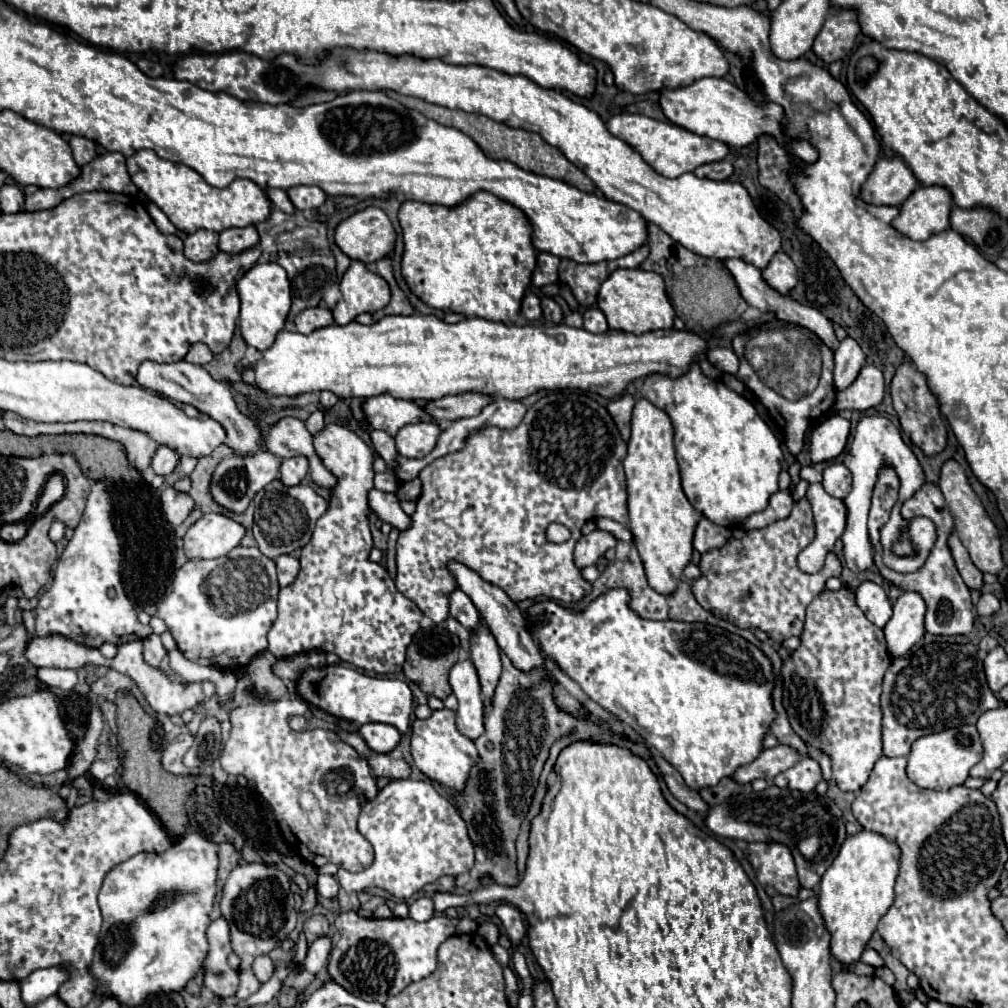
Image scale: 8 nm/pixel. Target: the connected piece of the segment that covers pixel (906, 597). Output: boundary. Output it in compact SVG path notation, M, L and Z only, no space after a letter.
M906 592L896 600L894 614L884 626L888 652L892 656L904 656L924 636L924 612L926 604L916 592Z

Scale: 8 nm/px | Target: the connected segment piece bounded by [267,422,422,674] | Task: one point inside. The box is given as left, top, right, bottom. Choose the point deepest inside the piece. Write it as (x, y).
(342, 603)

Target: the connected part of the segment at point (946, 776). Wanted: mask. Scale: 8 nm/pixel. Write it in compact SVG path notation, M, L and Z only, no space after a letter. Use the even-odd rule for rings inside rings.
M964 724L964 726L958 726L958 728L950 728L950 730L944 730L944 732L938 732L938 734L918 738L912 744L912 750L908 754L906 774L920 788L948 790L952 786L964 784L970 768L980 758L982 758L982 744L980 744L980 738L978 738L978 730L976 730L976 726Z

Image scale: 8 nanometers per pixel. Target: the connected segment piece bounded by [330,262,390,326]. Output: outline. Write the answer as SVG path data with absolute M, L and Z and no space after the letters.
M354 262L342 282L340 282L342 298L330 310L334 322L344 326L352 322L362 312L376 312L390 302L390 288L384 278L370 272L362 262Z

